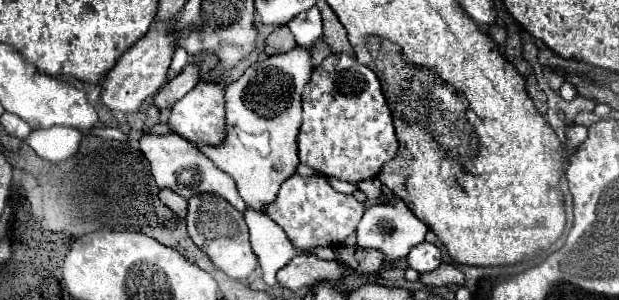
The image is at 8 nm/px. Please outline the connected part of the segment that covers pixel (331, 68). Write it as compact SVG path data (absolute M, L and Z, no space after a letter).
M330 54L314 68L302 92L304 122L298 134L298 150L304 166L344 182L358 184L374 178L386 160L398 152L392 114L380 80L354 56Z

